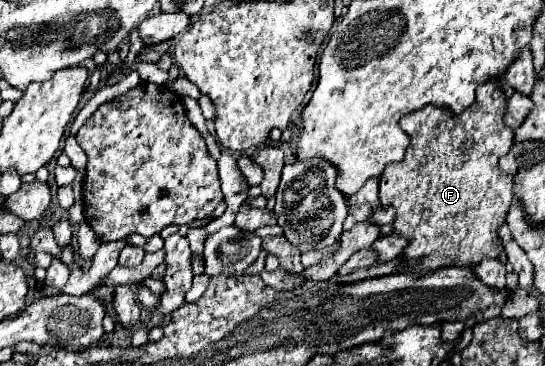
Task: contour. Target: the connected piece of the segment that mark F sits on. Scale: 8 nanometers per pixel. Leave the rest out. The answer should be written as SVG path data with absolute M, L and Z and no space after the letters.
M494 78L476 90L476 102L462 114L452 114L442 106L424 106L400 120L400 128L410 136L410 146L406 148L402 162L394 162L384 168L380 176L380 202L396 208L396 220L392 226L396 234L404 234L408 238L408 246L402 256L412 258L408 270L412 268L414 274L442 266L470 266L478 264L482 258L500 254L502 242L498 228L504 224L512 204L512 176L500 174L498 160L508 154L514 144L514 132L504 124L504 112L506 96L498 78Z

